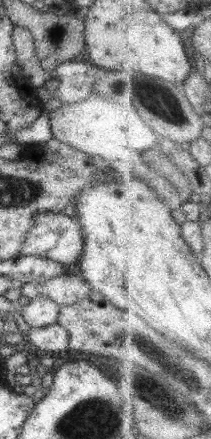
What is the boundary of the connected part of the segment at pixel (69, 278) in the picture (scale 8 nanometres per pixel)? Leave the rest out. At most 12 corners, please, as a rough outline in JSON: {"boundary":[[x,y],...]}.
{"boundary":[[61,274],[39,287],[59,305],[86,298],[92,287],[76,274]]}

